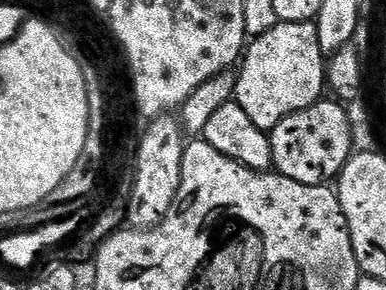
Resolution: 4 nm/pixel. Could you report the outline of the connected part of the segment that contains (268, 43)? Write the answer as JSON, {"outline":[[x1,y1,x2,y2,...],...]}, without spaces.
{"outline":[[273,23,267,30,261,31,256,41,247,45,242,56,242,63,236,72,236,91,234,102,246,110,250,122,261,128,263,132,271,133,272,129,295,112,306,110,315,104,326,92,326,53,318,46,319,27,315,23,281,24]]}

